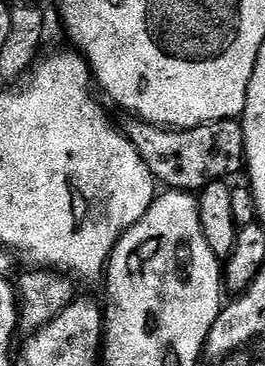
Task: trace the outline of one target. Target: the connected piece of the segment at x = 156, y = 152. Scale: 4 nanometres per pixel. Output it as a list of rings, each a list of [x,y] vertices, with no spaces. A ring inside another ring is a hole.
[[[137,117],[127,118],[124,134],[130,138],[136,153],[148,165],[155,180],[171,191],[200,193],[208,185],[229,180],[229,175],[246,166],[244,129],[238,119],[216,121],[205,127],[171,129],[156,123],[146,123]]]

